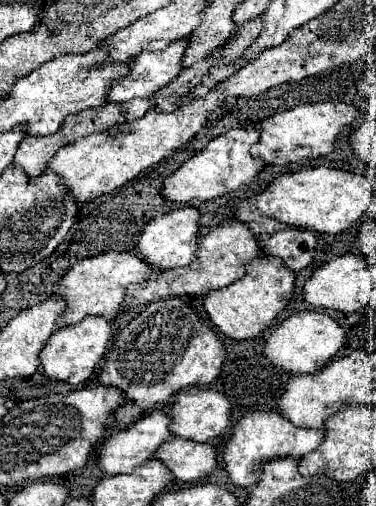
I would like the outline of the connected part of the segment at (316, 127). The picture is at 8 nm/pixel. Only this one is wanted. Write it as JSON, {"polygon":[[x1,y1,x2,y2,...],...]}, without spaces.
{"polygon":[[301,104,291,110,273,114,259,124,259,142,251,148,251,156,265,164,289,164,303,158,317,158,333,150,337,132,353,124,353,118,359,118,359,110,351,104]]}

